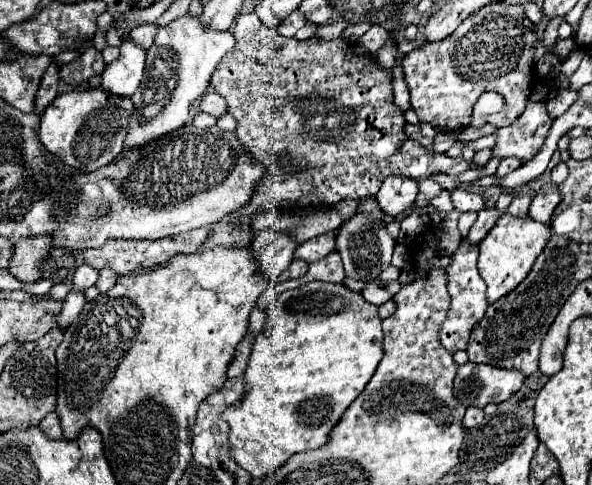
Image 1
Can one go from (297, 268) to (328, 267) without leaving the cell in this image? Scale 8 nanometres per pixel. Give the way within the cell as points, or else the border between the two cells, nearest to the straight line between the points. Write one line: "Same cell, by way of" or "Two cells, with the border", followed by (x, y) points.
Two cells, with the border (288, 282), (289, 280), (296, 280), (300, 277), (303, 277), (308, 272), (309, 264)

